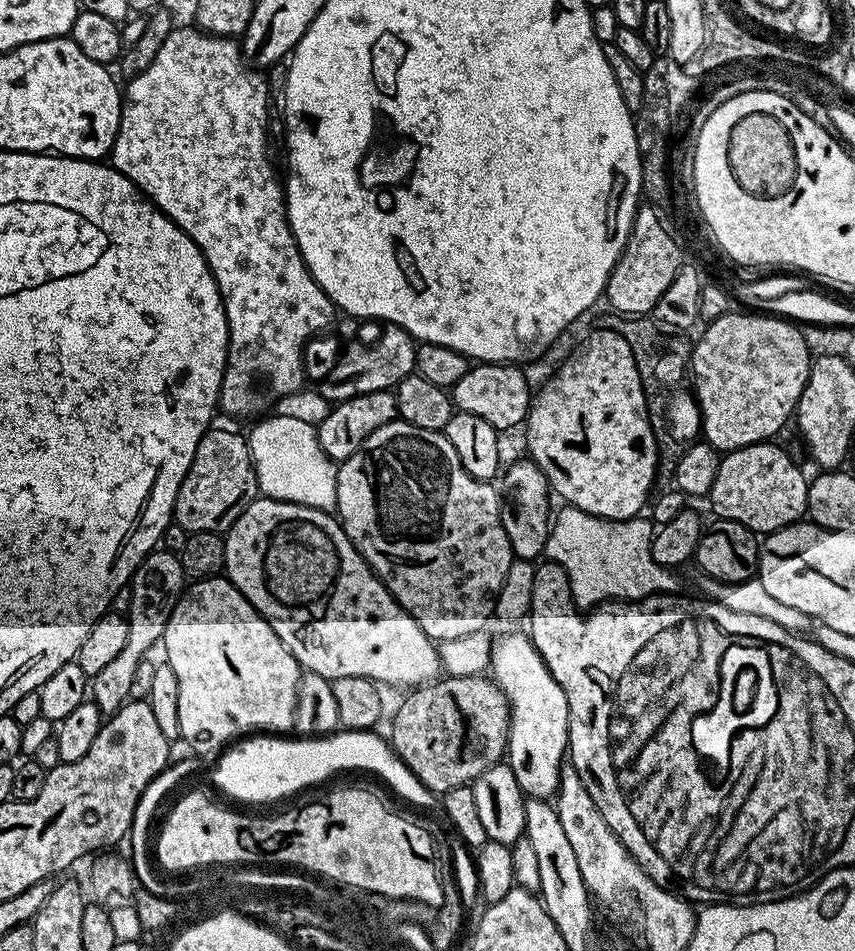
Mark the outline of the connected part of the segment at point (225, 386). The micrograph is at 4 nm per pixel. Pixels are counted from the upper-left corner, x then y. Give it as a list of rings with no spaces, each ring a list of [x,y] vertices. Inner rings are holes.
[[[173,27],[170,38],[162,42],[162,50],[158,50],[154,62],[146,66],[142,74],[131,77],[127,81],[128,92],[123,93],[122,107],[120,109],[120,129],[116,140],[112,144],[110,153],[111,167],[117,168],[130,182],[134,182],[137,188],[160,209],[168,215],[168,219],[174,221],[183,232],[193,240],[200,248],[204,261],[208,263],[216,284],[220,287],[220,298],[224,301],[224,313],[228,319],[228,363],[224,365],[224,377],[220,383],[219,411],[228,416],[254,416],[259,417],[268,400],[260,389],[260,381],[273,392],[273,397],[294,394],[302,388],[302,365],[304,363],[304,350],[308,341],[317,334],[323,333],[324,327],[332,320],[334,305],[322,286],[314,282],[306,262],[296,245],[296,239],[292,233],[292,227],[288,225],[288,209],[284,194],[284,184],[276,177],[276,168],[268,157],[268,104],[270,105],[270,93],[267,79],[257,69],[251,67],[244,58],[241,45],[235,39],[226,36],[213,36],[212,33],[192,28]]]

